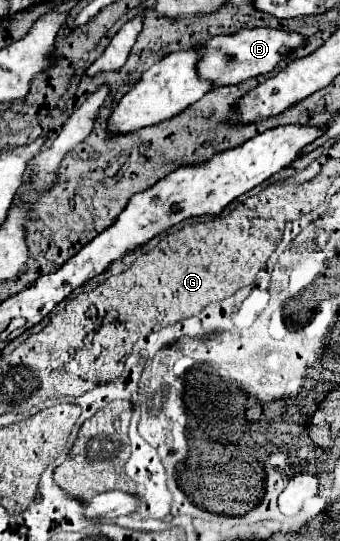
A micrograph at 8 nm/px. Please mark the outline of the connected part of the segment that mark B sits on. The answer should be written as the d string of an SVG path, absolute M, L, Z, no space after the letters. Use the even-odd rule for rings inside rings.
M258 27L258 29L242 29L234 35L218 35L210 39L208 43L202 43L200 49L200 63L198 71L204 79L212 81L214 85L234 85L242 83L246 79L270 73L282 59L286 59L290 53L294 53L298 47L306 45L306 37L294 31L284 29L270 29L270 27ZM232 55L232 61L226 61L226 57Z

